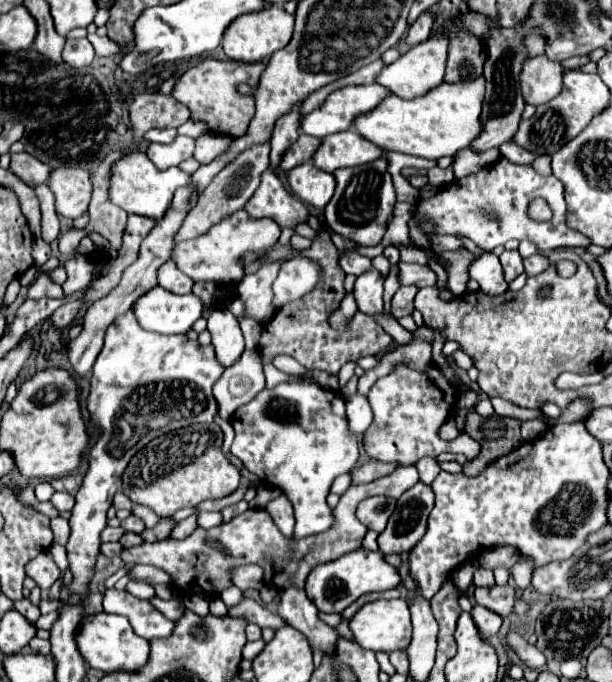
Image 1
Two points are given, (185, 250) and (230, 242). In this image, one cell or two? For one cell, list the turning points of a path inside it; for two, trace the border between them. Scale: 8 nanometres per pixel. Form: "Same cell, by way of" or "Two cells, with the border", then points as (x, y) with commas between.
Same cell, by way of (204, 254)

